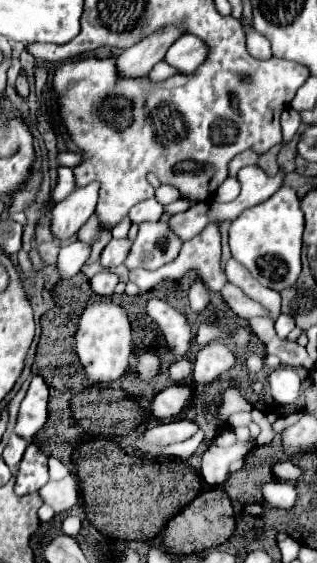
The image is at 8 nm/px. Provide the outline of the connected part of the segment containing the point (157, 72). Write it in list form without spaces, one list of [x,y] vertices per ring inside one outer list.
[[[161,60],[161,62],[149,72],[149,76],[151,76],[153,80],[165,80],[167,76],[173,76],[173,74],[177,74],[177,70],[173,70],[173,66],[169,66],[165,60]]]

